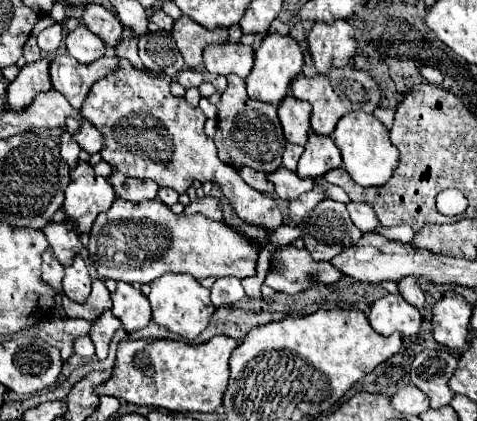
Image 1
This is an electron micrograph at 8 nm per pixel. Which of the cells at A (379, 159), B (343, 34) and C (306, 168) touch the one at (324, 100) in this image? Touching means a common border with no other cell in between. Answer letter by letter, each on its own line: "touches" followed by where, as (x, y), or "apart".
A: touches (349, 112)
B: touches (335, 66)
C: touches (321, 134)

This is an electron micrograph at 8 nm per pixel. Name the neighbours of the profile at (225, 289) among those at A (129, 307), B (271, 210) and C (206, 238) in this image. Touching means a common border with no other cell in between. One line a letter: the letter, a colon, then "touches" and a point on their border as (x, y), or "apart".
A: apart
B: apart
C: touches (229, 275)

